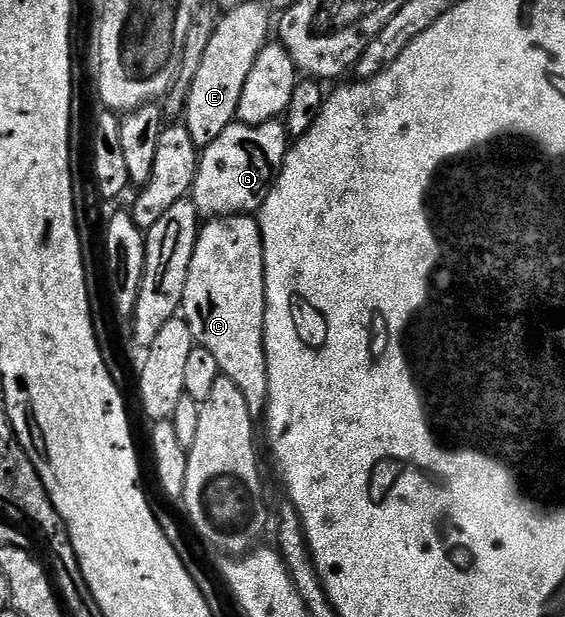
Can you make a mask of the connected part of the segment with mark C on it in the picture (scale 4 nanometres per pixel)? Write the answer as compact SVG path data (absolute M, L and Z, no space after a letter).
M227 214L225 218L207 219L201 225L194 256L190 260L190 272L186 276L182 316L190 324L190 332L197 346L206 348L218 359L218 368L223 377L238 384L246 400L246 408L250 408L253 416L263 415L267 411L270 396L270 376L264 347L264 241L259 221L253 215Z

